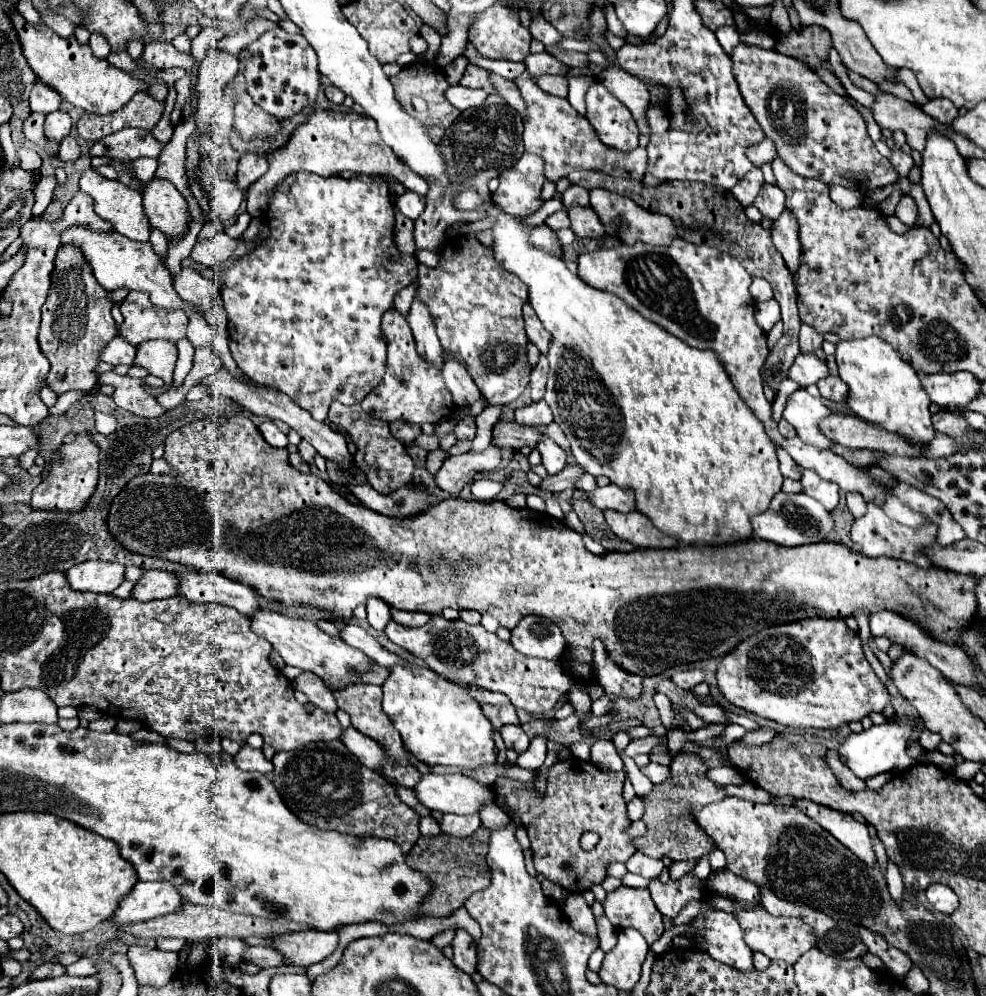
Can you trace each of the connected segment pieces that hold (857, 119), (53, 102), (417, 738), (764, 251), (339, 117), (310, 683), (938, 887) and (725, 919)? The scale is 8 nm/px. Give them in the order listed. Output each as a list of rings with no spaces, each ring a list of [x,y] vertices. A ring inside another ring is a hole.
[[[739,44],[733,50],[731,60],[733,60],[733,74],[747,108],[757,118],[757,124],[761,126],[765,136],[775,144],[779,158],[795,174],[803,178],[817,178],[827,186],[839,184],[845,188],[855,188],[861,190],[863,194],[893,184],[897,174],[889,164],[889,160],[885,162],[885,158],[877,152],[873,140],[867,134],[863,116],[845,98],[837,96],[807,64],[791,56],[779,54],[775,50],[763,50],[759,46],[749,46],[749,44]]]
[[[37,82],[33,86],[33,90],[31,90],[31,110],[33,112],[49,114],[49,112],[59,110],[59,104],[61,104],[61,96],[53,88],[49,88],[41,82]]]
[[[347,624],[345,628],[341,628],[339,638],[357,650],[363,650],[363,654],[373,658],[381,666],[391,668],[391,676],[383,684],[383,710],[391,718],[393,726],[399,730],[403,746],[419,762],[427,766],[455,766],[463,774],[479,766],[497,762],[495,744],[491,738],[493,726],[483,716],[481,706],[471,700],[463,688],[447,682],[429,668],[417,664],[403,666],[397,654],[383,648],[371,632],[357,624]]]
[[[593,170],[573,171],[567,176],[569,184],[583,186],[587,190],[593,188],[605,188],[609,192],[617,192],[621,196],[631,198],[639,206],[651,210],[651,212],[661,212],[671,216],[677,222],[679,236],[687,242],[693,244],[711,244],[719,248],[721,252],[729,252],[733,258],[739,262],[749,262],[745,270],[751,276],[765,278],[771,288],[773,288],[773,298],[781,306],[781,320],[783,320],[783,338],[777,340],[775,348],[771,350],[771,356],[767,358],[763,366],[763,376],[765,382],[771,388],[777,388],[783,378],[787,378],[787,370],[793,364],[795,356],[799,354],[799,344],[797,344],[797,334],[799,334],[799,312],[797,312],[797,294],[793,288],[793,276],[789,274],[789,268],[785,266],[781,254],[771,242],[771,232],[763,230],[759,224],[751,224],[741,208],[741,204],[733,198],[729,190],[721,190],[719,186],[709,186],[709,184],[699,184],[699,182],[667,182],[659,184],[655,188],[647,188],[641,180],[625,180],[625,178],[613,178],[605,176]]]
[[[315,112],[305,126],[299,126],[293,132],[285,148],[269,154],[269,170],[257,182],[253,182],[247,190],[247,212],[253,218],[261,218],[265,210],[269,208],[273,186],[277,186],[281,178],[297,170],[313,172],[319,176],[341,174],[345,170],[361,172],[361,174],[391,176],[397,182],[401,182],[407,190],[413,190],[413,192],[417,192],[415,186],[421,186],[421,178],[417,178],[417,174],[413,174],[413,170],[409,170],[405,162],[401,162],[401,158],[397,158],[397,154],[393,154],[393,150],[385,146],[385,142],[381,142],[381,134],[377,134],[377,126],[373,118],[361,116],[361,114]]]
[[[301,672],[295,678],[295,688],[301,690],[311,704],[327,710],[327,712],[337,712],[337,704],[333,698],[333,692],[325,686],[325,682],[313,674],[313,672]]]
[[[931,884],[925,890],[925,896],[927,896],[933,912],[941,912],[941,914],[951,916],[951,912],[957,910],[957,906],[959,906],[957,894],[945,884]]]
[[[701,904],[699,916],[705,918],[705,930],[697,930],[697,934],[705,936],[707,952],[737,970],[753,970],[751,950],[743,940],[741,926],[731,912],[717,910],[709,904]]]

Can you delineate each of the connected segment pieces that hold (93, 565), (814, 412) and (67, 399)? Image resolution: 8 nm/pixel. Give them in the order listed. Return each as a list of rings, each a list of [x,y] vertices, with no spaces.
[[[89,560],[73,566],[69,572],[65,572],[65,576],[69,580],[69,586],[77,592],[109,594],[125,580],[123,570],[125,568],[121,564]]]
[[[799,388],[793,394],[789,394],[783,410],[783,418],[797,430],[797,436],[803,442],[813,444],[821,450],[829,450],[833,446],[833,442],[825,438],[817,428],[817,424],[829,414],[831,410],[823,406],[819,398],[813,398],[805,388]]]
[[[79,390],[61,394],[61,396],[57,398],[57,404],[55,404],[53,408],[49,408],[49,414],[63,414],[63,412],[67,412],[67,410],[81,398],[81,394],[83,394],[83,392],[79,392]]]

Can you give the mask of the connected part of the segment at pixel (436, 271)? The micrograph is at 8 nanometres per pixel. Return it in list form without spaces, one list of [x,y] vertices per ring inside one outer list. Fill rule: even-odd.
[[[449,238],[439,250],[439,264],[435,268],[419,264],[415,300],[425,302],[433,314],[437,336],[445,350],[449,350],[461,364],[467,364],[469,376],[479,386],[487,404],[507,404],[521,396],[529,384],[531,366],[527,364],[527,334],[523,328],[521,308],[527,302],[527,286],[511,272],[501,268],[493,258],[493,248],[483,246],[477,238]]]

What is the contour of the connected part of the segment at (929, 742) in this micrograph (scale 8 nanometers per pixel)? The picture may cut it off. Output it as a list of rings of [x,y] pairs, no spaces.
[[[925,728],[925,732],[921,732],[921,736],[919,736],[917,742],[919,742],[919,746],[921,746],[923,750],[935,750],[937,744],[941,742],[941,738],[939,738],[935,732],[931,732],[931,730]]]

